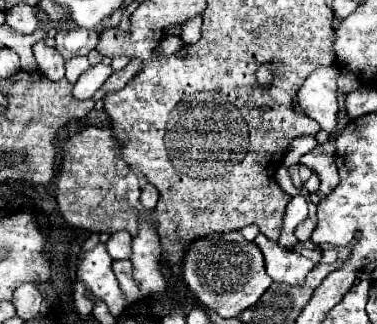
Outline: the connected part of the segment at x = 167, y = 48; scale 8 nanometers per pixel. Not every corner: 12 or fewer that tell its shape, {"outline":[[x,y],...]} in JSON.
{"outline":[[163,36],[155,56],[169,56],[181,50],[179,36]]}

